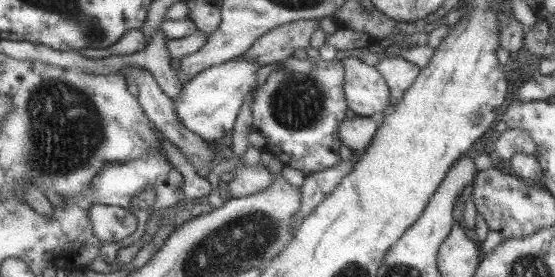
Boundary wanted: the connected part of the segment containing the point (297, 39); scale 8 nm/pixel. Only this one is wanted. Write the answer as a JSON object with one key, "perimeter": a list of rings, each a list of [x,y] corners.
{"perimeter":[[[320,19],[304,20],[280,26],[268,32],[245,55],[260,67],[285,62],[294,56],[299,48],[306,50],[312,44],[312,36],[320,30]]]}

